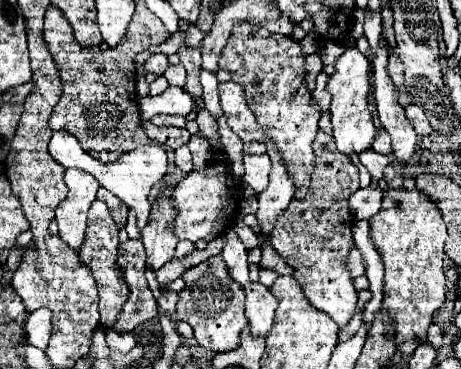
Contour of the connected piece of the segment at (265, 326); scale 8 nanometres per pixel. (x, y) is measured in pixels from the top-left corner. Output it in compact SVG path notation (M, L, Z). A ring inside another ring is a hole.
M249 283L243 289L245 289L245 317L249 319L251 335L255 339L265 339L273 327L277 299L273 299L269 287L261 283Z

